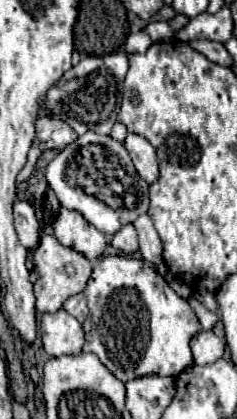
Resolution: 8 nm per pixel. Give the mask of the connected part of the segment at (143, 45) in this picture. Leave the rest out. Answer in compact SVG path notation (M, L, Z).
M138 31L136 33L131 33L125 42L125 52L127 54L145 53L149 46L152 44L150 36L144 31Z

